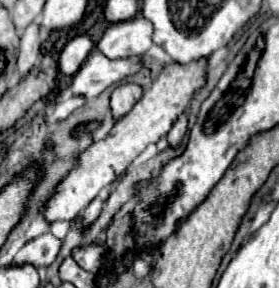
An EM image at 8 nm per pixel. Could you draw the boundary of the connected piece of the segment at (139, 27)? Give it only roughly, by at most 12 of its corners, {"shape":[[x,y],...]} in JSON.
{"shape":[[135,16],[111,24],[97,48],[113,58],[153,46],[153,24]]}

